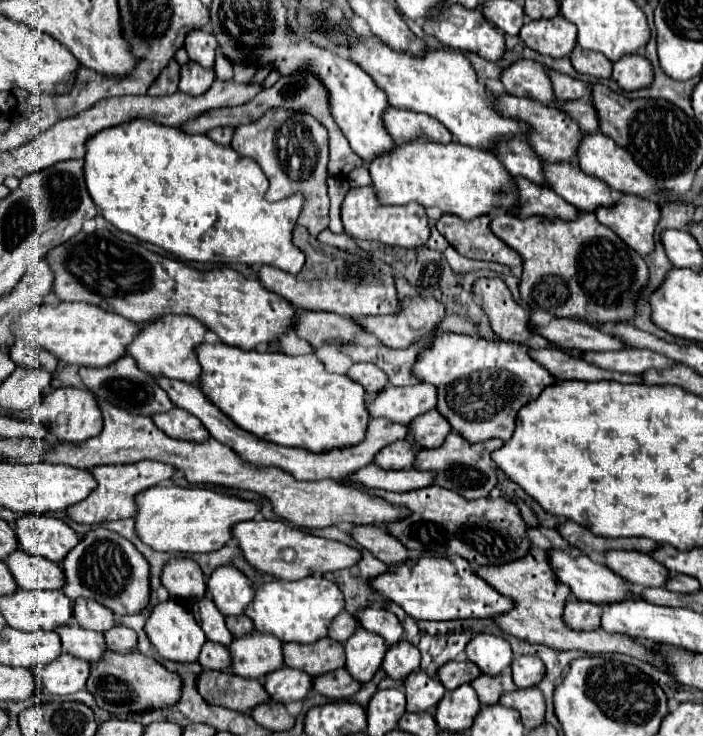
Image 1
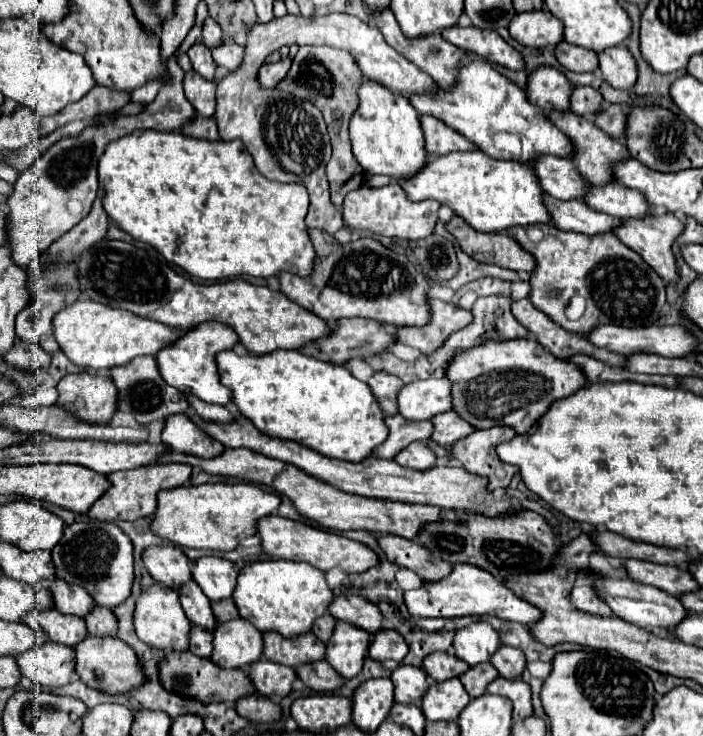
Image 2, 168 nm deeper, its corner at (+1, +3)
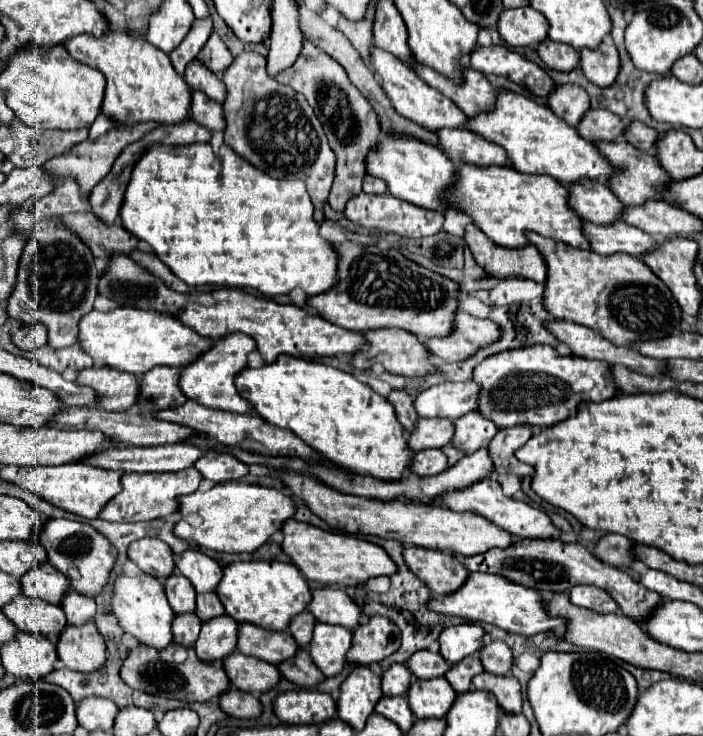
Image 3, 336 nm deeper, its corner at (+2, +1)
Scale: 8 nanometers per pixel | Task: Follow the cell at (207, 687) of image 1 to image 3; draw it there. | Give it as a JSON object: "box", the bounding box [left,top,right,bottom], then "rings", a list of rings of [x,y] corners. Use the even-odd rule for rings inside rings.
{"box":[120,643,230,703],"rings":[[[174,643],[162,651],[148,645],[130,649],[130,655],[124,661],[120,675],[130,687],[138,691],[158,695],[158,697],[168,697],[168,699],[182,699],[188,703],[212,701],[218,699],[222,693],[230,691],[230,679],[224,671],[222,661],[212,661],[212,663],[200,661],[194,649],[178,647],[174,651]]]}

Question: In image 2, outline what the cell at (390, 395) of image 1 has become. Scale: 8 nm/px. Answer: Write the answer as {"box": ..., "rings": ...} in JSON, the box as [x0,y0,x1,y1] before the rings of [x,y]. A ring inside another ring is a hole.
{"box":[397,379,451,419],"rings":[[[425,379],[405,385],[397,397],[399,413],[409,419],[433,419],[439,413],[449,411],[451,405],[451,381],[449,379]]]}

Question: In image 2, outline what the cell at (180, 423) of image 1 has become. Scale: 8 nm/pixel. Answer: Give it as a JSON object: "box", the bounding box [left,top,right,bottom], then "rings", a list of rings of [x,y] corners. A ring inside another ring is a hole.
{"box":[161,413,225,459],"rings":[[[185,413],[165,419],[161,441],[169,445],[171,451],[195,455],[201,459],[213,459],[225,451],[219,441],[205,437],[205,433],[201,433],[201,429],[197,429],[197,425],[193,425],[189,417],[185,417]]]}

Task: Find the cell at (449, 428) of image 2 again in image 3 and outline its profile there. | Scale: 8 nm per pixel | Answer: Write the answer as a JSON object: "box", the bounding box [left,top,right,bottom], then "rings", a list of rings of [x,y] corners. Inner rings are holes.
{"box":[452,411,498,453],"rings":[[[476,411],[462,415],[462,419],[454,421],[456,435],[452,437],[452,445],[464,453],[474,453],[476,449],[488,445],[488,441],[496,435],[498,427],[478,415]]]}

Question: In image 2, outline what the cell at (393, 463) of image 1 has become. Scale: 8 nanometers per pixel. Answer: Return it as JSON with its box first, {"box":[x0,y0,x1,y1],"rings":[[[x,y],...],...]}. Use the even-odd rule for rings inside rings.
{"box":[395,441,435,471],"rings":[[[417,441],[413,445],[409,445],[409,449],[403,449],[395,461],[399,465],[405,465],[409,469],[417,469],[417,471],[427,471],[427,469],[433,469],[435,467],[435,453],[423,443],[423,441]]]}

